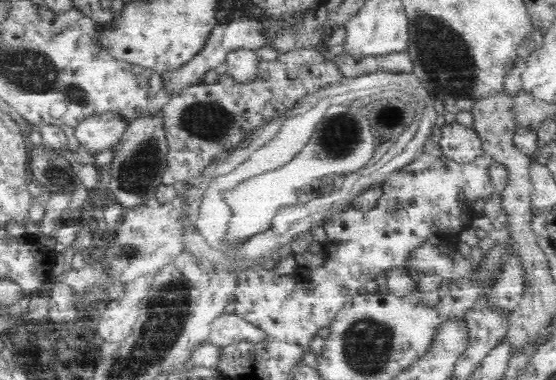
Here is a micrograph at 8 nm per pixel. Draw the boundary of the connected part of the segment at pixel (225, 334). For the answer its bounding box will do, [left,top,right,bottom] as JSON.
[209,312,265,348]

